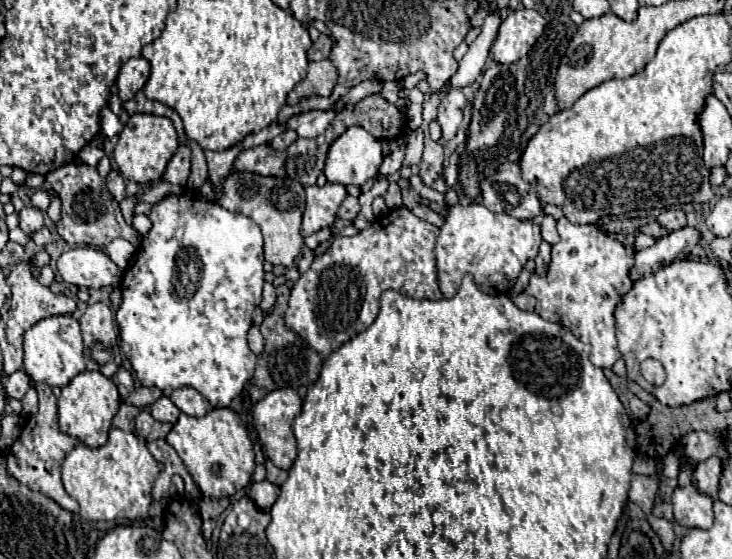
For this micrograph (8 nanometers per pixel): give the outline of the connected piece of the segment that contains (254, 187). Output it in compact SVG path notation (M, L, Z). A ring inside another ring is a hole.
M230 172L224 178L224 190L218 192L214 188L216 194L216 202L230 210L230 212L240 212L244 216L248 216L250 220L254 220L264 236L264 256L266 262L274 264L274 266L292 266L294 258L300 254L302 246L304 246L304 238L300 234L300 224L302 224L302 212L304 212L304 188L300 182L290 180L290 178L266 178L266 176L258 176L258 174L250 174L250 172Z

